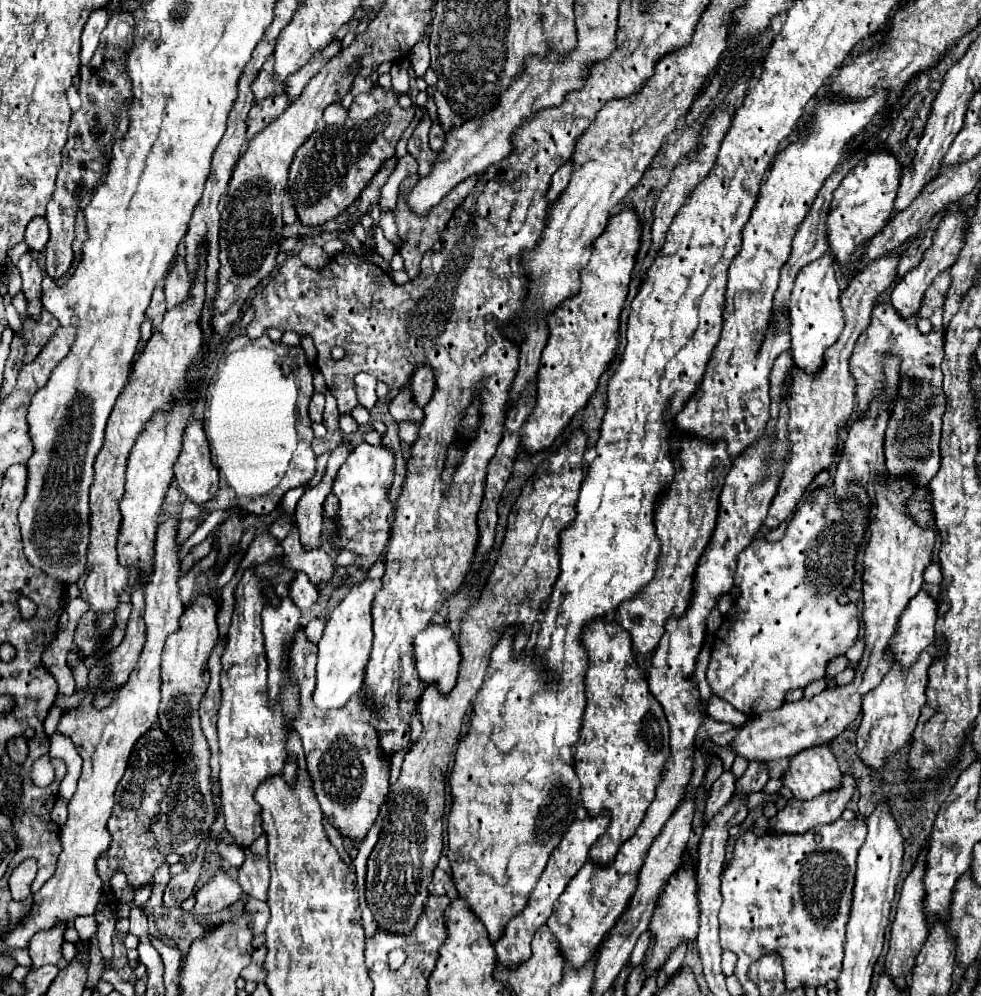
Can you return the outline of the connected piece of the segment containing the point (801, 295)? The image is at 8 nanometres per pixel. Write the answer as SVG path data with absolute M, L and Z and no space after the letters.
M826 252L820 260L814 260L800 270L792 300L790 300L790 334L792 334L792 356L798 368L806 372L818 372L822 368L824 352L838 340L844 328L844 316L840 308L840 288L836 280L836 260Z

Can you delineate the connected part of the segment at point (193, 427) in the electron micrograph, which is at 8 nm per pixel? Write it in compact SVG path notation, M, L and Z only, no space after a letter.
M192 418L186 426L186 432L184 432L184 446L182 446L182 452L178 456L178 462L174 466L174 474L176 474L176 482L178 482L178 488L196 504L204 504L206 500L210 500L216 490L218 490L218 468L212 464L212 458L210 458L210 446L208 446L208 440L204 436L204 430L202 430L202 420L198 418Z

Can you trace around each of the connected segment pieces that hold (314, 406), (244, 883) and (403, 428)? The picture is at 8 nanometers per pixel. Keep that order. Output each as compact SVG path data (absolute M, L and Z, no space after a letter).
M314 394L310 402L310 418L314 422L322 422L322 410L324 410L324 394Z
M246 852L246 862L238 870L238 884L246 894L258 900L266 900L268 884L270 884L270 870L266 858L256 858Z
M402 422L400 424L400 440L406 444L412 444L418 436L418 428L420 424L410 424L410 422Z

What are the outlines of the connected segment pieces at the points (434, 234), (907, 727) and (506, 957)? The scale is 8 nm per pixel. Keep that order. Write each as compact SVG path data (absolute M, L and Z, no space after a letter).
M414 174L414 176L408 176L408 178L400 184L398 206L396 206L396 210L394 210L398 234L400 234L402 242L404 242L402 248L400 248L400 254L402 254L402 258L404 258L404 270L406 270L406 274L410 276L410 280L414 280L414 278L418 276L418 268L420 268L420 260L422 260L424 252L428 252L428 250L432 250L432 248L440 248L440 232L446 228L446 224L448 224L448 220L452 218L454 210L460 206L460 202L466 198L466 194L470 192L470 188L476 184L476 178L468 178L466 182L458 184L448 196L444 196L444 200L442 200L436 208L430 210L428 216L420 218L420 220L418 220L416 214L412 214L412 212L408 210L408 206L406 206L406 202L404 202L404 196L406 196L406 192L408 192L408 188L412 188L416 182L418 182L418 176Z
M930 644L910 668L902 668L896 662L882 678L882 682L862 698L862 724L858 728L856 742L862 760L872 768L880 768L896 750L900 750L912 738L920 712L926 704L926 684L928 668L932 664L932 652L936 652L936 648L932 648Z
M600 812L600 816L588 816L584 820L574 820L572 822L572 828L568 828L568 832L564 834L564 840L560 842L560 846L556 846L556 852L552 852L552 860L548 860L548 868L542 872L542 876L540 876L540 880L538 880L538 884L536 884L524 912L520 912L520 916L514 916L508 922L508 928L506 928L504 936L494 944L500 964L504 964L506 968L512 968L512 966L528 960L532 936L542 926L542 922L548 920L548 916L554 910L554 902L564 892L566 884L584 866L584 862L588 860L588 852L590 852L592 844L604 834L606 828L608 828L608 812Z

